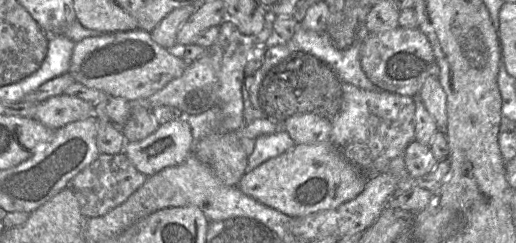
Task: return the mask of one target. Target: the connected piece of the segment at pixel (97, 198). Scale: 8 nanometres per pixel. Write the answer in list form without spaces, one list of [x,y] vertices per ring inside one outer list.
[[[123,153],[99,154],[86,168],[71,181],[71,189],[79,203],[82,214],[87,218],[100,217],[124,203],[146,181],[146,176],[139,172]]]

